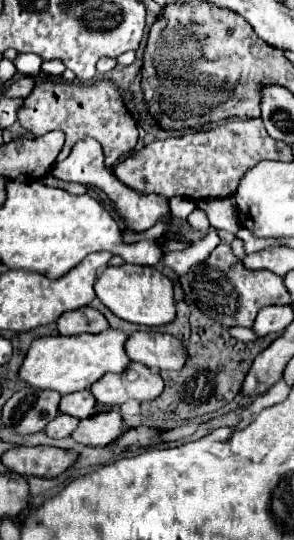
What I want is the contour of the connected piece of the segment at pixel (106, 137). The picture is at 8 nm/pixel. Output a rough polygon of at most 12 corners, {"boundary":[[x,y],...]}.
{"boundary":[[39,82],[19,124],[35,136],[67,134],[101,142],[111,170],[139,138],[121,92]]}

